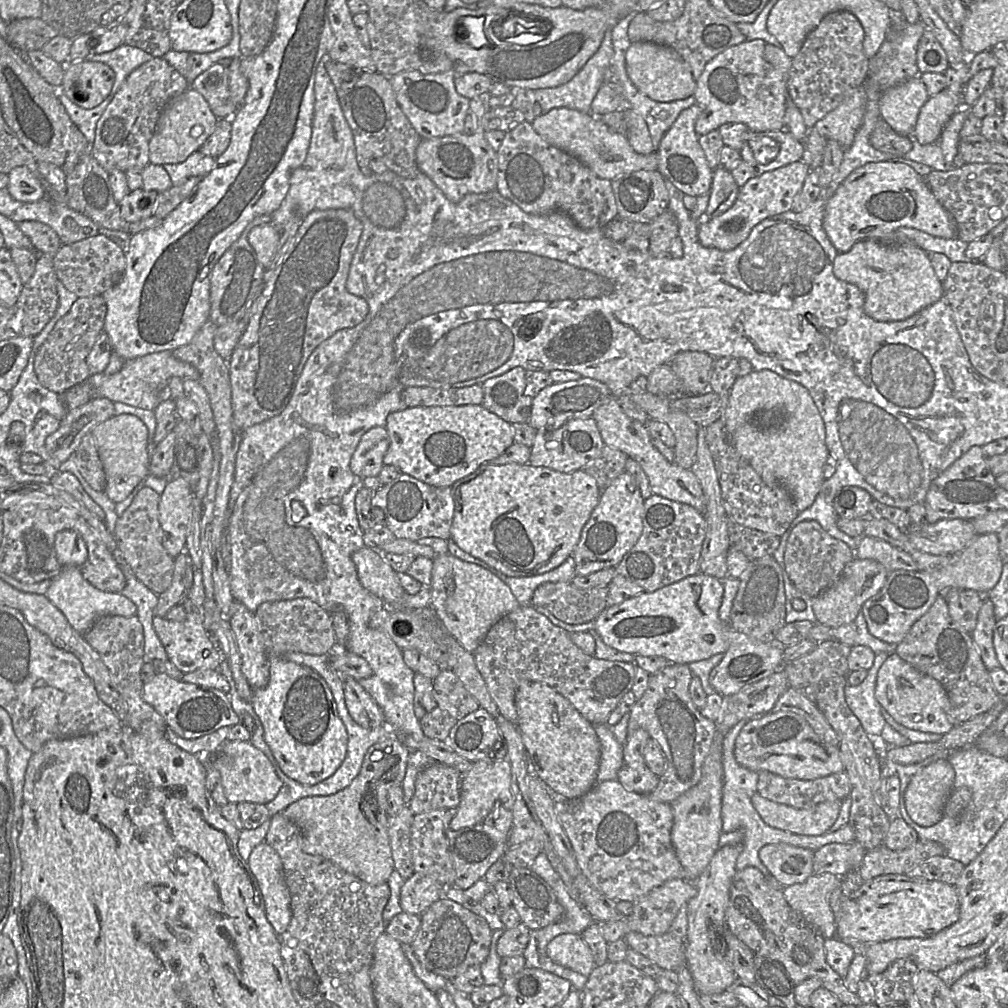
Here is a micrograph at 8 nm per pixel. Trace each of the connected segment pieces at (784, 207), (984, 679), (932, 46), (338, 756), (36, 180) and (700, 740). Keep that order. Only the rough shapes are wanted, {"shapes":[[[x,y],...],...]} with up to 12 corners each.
{"shapes":[[[799,160],[750,178],[723,214],[698,228],[728,251],[791,209],[811,168]],[[941,594],[895,653],[941,683],[953,725],[1001,701]],[[926,29],[917,47],[920,73],[944,73],[950,63]],[[269,654],[251,704],[282,772],[316,785],[348,735],[326,681]],[[26,166],[7,174],[8,191],[17,201],[46,198],[40,178]],[[688,665],[650,675],[629,711],[665,755],[650,794],[671,804],[699,782],[716,723]]]}

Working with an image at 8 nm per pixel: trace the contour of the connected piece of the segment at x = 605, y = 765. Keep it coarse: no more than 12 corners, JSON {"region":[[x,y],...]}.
{"region":[[607,724],[595,731],[601,752],[597,782],[616,780],[623,744]]}

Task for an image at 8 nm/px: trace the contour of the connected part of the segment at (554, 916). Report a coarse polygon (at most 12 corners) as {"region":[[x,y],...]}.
{"region":[[513,867],[511,906],[530,931],[560,921],[563,907],[530,867]]}

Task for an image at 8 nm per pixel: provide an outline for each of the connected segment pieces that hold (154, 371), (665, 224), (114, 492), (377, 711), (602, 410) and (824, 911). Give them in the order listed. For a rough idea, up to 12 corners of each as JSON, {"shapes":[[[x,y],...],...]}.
{"shapes":[[[162,351],[84,382],[92,399],[154,411],[172,377],[198,371]],[[667,209],[636,222],[625,245],[668,255],[678,222]],[[131,414],[92,431],[105,493],[125,500],[149,475],[148,429]],[[343,678],[351,718],[368,729],[385,725],[382,710],[353,678]],[[611,397],[591,416],[605,445],[635,460],[653,494],[704,513],[696,476],[654,447]],[[834,874],[783,887],[792,909],[829,939],[836,936],[829,896]]]}

